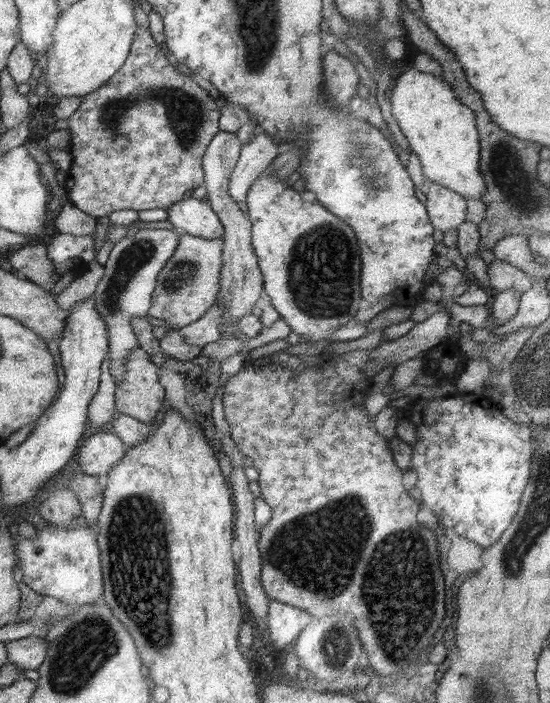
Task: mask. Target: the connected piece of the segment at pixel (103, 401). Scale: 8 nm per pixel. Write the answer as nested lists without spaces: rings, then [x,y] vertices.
[[[108,352],[100,366],[98,390],[88,405],[88,421],[91,425],[86,429],[86,436],[103,431],[102,426],[107,422],[114,422],[114,412],[117,411],[115,405],[116,380],[112,375],[111,367],[112,357]]]

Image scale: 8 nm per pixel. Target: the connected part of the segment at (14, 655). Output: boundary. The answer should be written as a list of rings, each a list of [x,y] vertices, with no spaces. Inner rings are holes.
[[[28,637],[5,644],[8,661],[22,671],[37,670],[46,659],[47,643],[43,638]]]

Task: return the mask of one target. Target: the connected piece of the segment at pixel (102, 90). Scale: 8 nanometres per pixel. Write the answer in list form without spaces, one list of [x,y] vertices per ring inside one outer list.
[[[136,28],[133,44],[131,45],[130,55],[122,68],[114,76],[111,76],[103,86],[96,89],[90,95],[84,96],[78,109],[69,119],[69,129],[72,132],[72,141],[69,146],[69,152],[72,156],[72,165],[67,172],[65,180],[65,189],[69,200],[74,203],[82,212],[90,214],[97,219],[100,216],[106,216],[110,213],[120,210],[154,210],[154,208],[169,209],[174,203],[181,201],[186,196],[188,190],[196,190],[203,186],[205,179],[203,168],[203,157],[207,152],[208,145],[216,136],[219,129],[220,106],[223,103],[221,99],[214,100],[209,92],[200,88],[196,82],[193,82],[189,75],[178,71],[177,67],[172,66],[170,62],[163,57],[161,48],[153,40],[151,31],[146,28]]]

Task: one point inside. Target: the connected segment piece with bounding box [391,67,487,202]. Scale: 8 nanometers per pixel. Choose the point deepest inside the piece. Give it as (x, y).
(442, 131)

